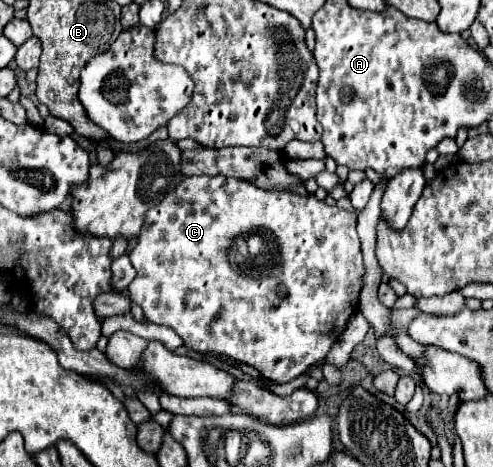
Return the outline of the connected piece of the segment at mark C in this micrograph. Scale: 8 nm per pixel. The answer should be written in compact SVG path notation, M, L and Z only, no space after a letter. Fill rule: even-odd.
M209 175L187 177L187 179L183 179L183 181L179 183L179 187L177 187L175 191L167 193L167 195L165 195L165 199L163 199L161 203L157 203L153 209L149 209L149 211L147 211L147 221L145 221L145 225L143 225L143 231L139 233L139 241L137 241L135 249L129 253L129 259L131 259L133 267L137 269L137 275L135 275L135 279L129 283L129 287L127 287L127 295L131 297L131 301L133 301L133 303L137 303L137 305L143 309L145 317L147 317L151 323L171 327L171 329L173 329L181 339L185 339L185 345L187 345L189 349L193 349L193 351L197 351L197 353L217 353L217 355L225 355L225 357L229 357L229 359L233 359L233 361L243 361L243 363L247 363L247 365L251 365L251 367L255 367L257 371L261 371L261 375L263 375L265 379L273 381L273 383L289 383L291 379L295 379L295 377L303 375L311 365L319 365L319 363L323 363L323 359L325 359L325 355L329 353L331 345L335 343L337 335L339 335L339 333L341 333L341 329L347 325L347 319L349 319L349 317L351 317L351 313L357 309L357 303L359 303L359 291L361 291L361 287L363 287L363 273L365 273L365 269L363 269L361 243L359 243L357 231L355 231L355 225L357 225L357 213L355 213L355 211L351 211L351 213L349 213L349 211L341 211L341 209L337 209L337 207L329 207L325 201L319 201L319 199L315 199L315 197L301 197L301 195L291 193L291 191L281 191L281 193L277 193L277 191L263 191L263 189L257 189L255 185L251 185L251 183L247 183L247 181L233 179L233 177L223 177L223 175L217 175L217 177L209 177ZM251 233L253 233L253 235L255 235L255 233L257 233L257 235L261 235L261 233L263 233L263 235L269 235L269 243L267 243L267 249L265 249L265 253L263 253L263 259L255 259L253 269L247 269L247 267L239 267L239 265L237 265L235 255L233 255L233 259L229 259L229 251L231 251L233 241L235 241L239 235L247 237L247 235L251 235Z

